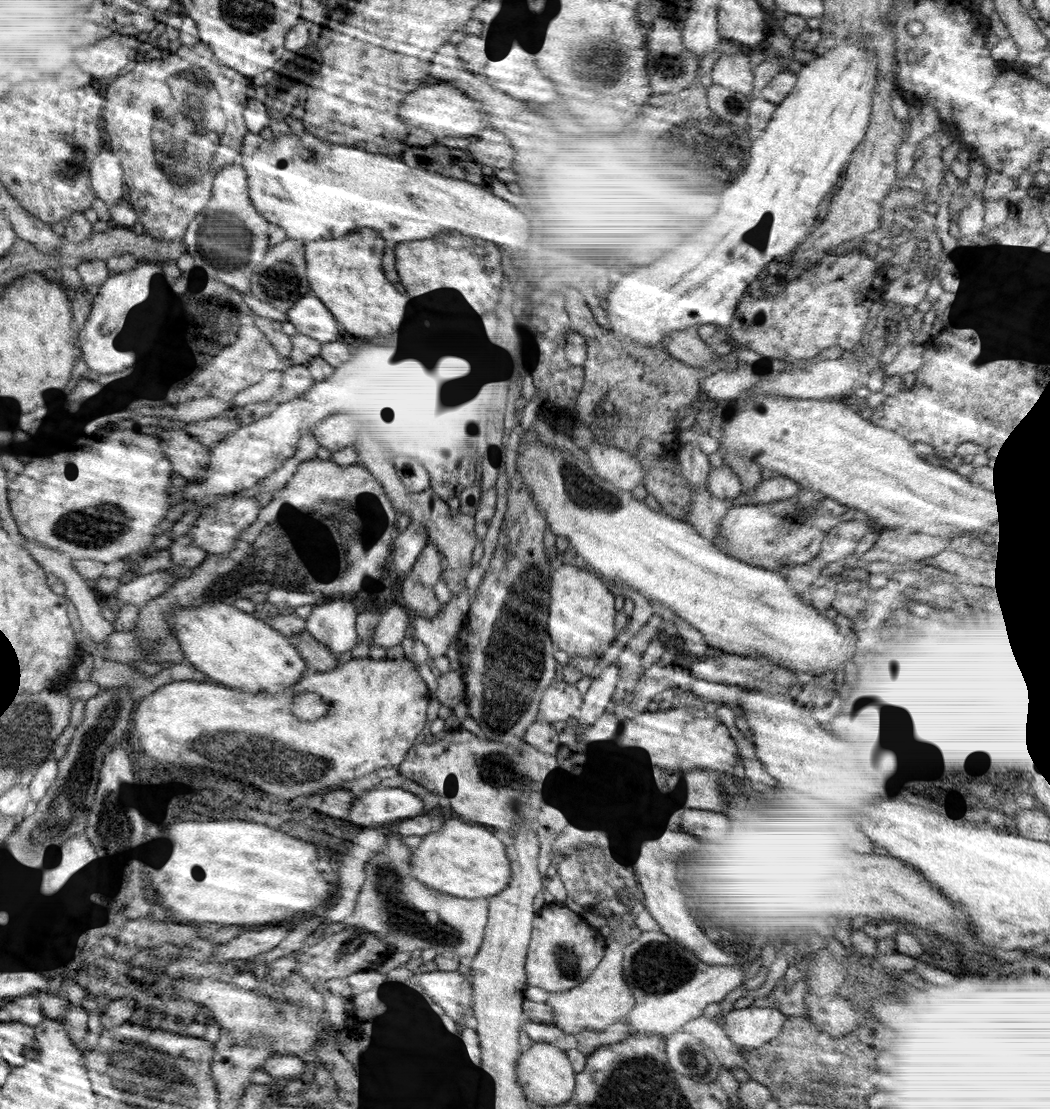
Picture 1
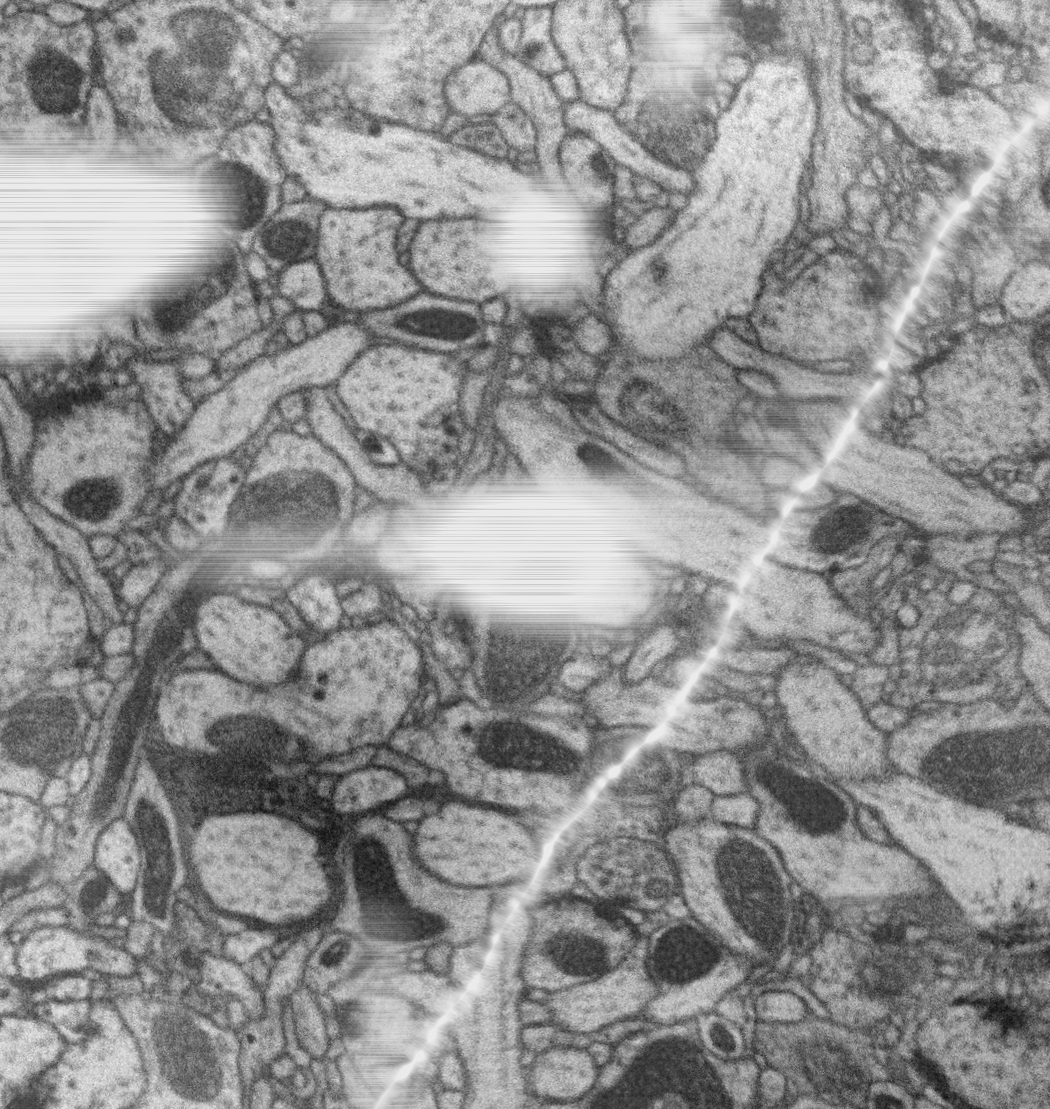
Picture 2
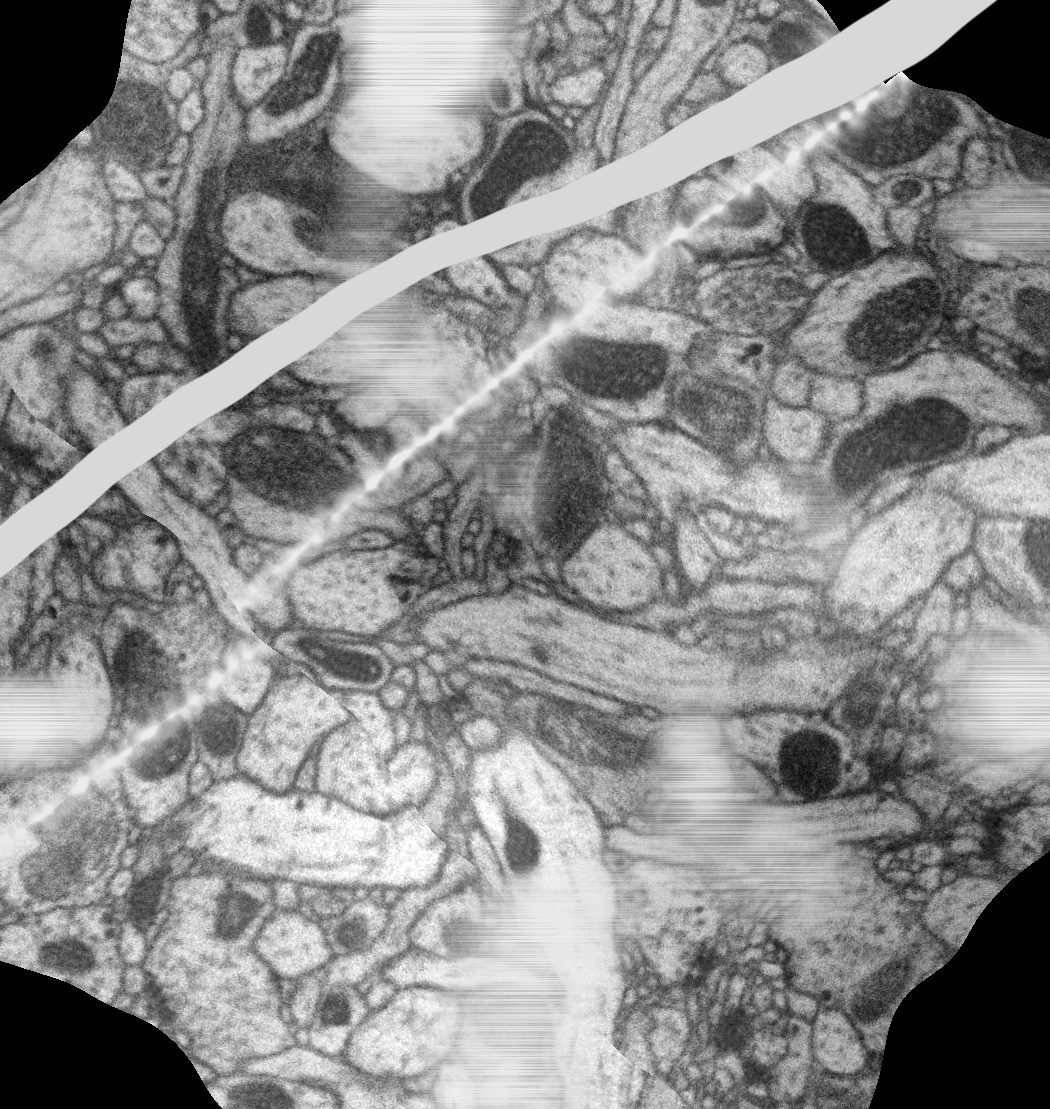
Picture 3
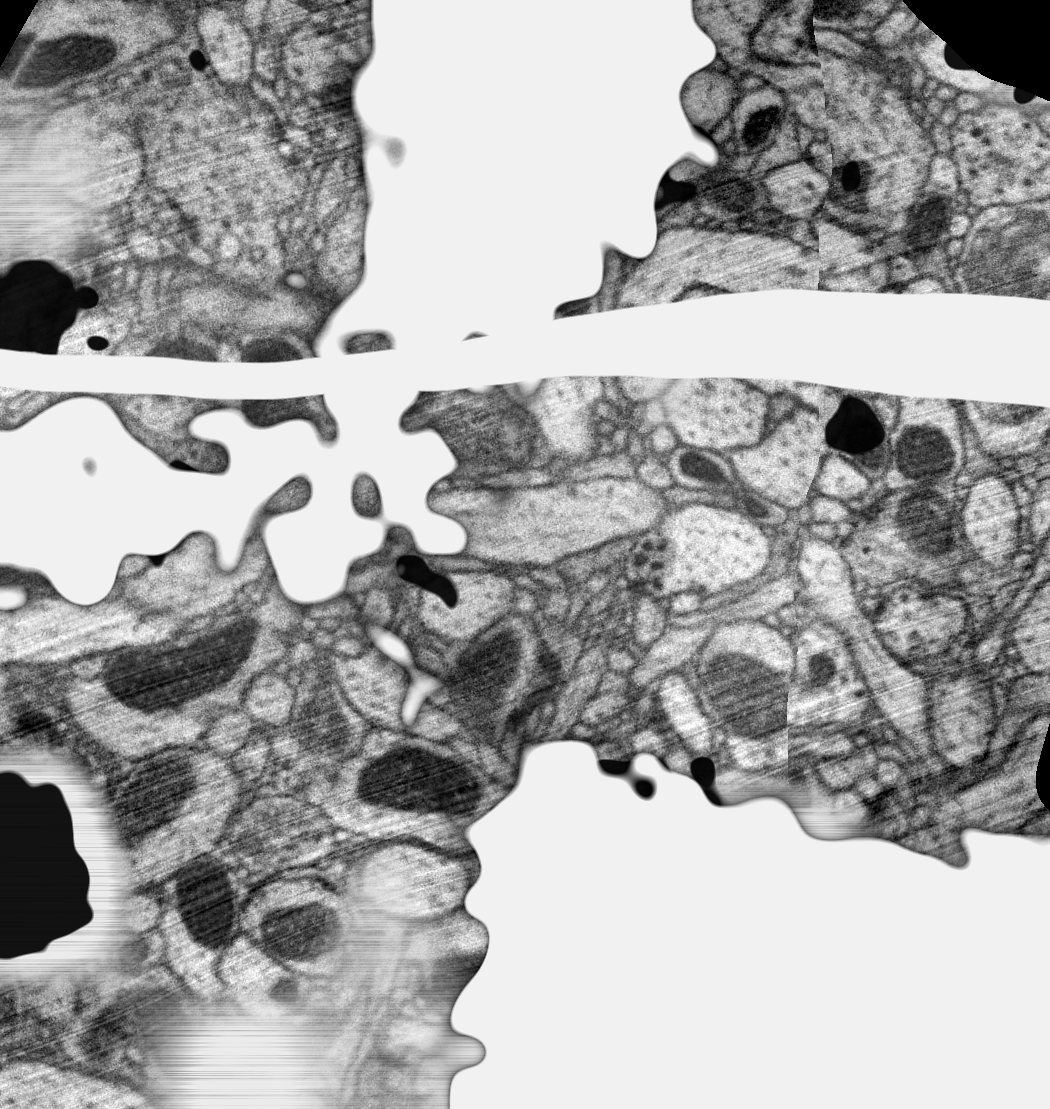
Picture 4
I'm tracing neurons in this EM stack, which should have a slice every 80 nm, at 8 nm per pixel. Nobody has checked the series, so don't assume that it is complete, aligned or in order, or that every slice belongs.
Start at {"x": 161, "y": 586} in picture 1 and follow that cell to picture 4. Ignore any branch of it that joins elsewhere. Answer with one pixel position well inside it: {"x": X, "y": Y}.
{"x": 849, "y": 808}

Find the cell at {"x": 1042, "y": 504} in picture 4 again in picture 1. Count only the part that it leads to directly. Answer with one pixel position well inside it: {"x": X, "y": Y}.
{"x": 107, "y": 177}

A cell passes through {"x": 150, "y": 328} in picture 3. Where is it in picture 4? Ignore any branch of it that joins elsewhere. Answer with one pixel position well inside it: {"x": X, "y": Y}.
{"x": 839, "y": 775}

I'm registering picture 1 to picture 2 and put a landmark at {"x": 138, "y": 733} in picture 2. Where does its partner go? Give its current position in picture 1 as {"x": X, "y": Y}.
{"x": 113, "y": 736}

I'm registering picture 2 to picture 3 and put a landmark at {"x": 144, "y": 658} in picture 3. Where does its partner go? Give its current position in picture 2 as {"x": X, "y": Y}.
{"x": 185, "y": 294}

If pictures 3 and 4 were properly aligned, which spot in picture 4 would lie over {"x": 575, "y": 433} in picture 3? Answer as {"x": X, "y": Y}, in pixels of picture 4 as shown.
{"x": 474, "y": 726}

